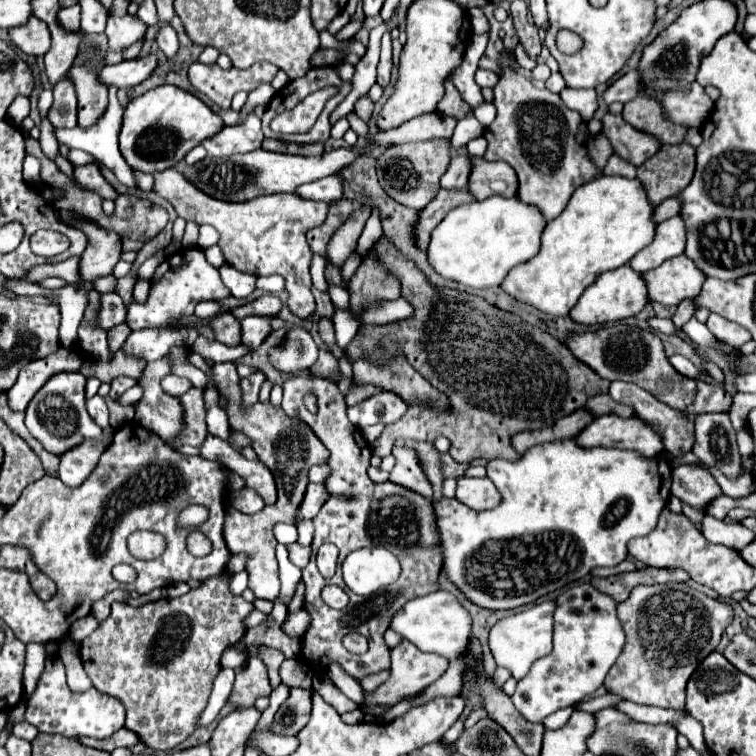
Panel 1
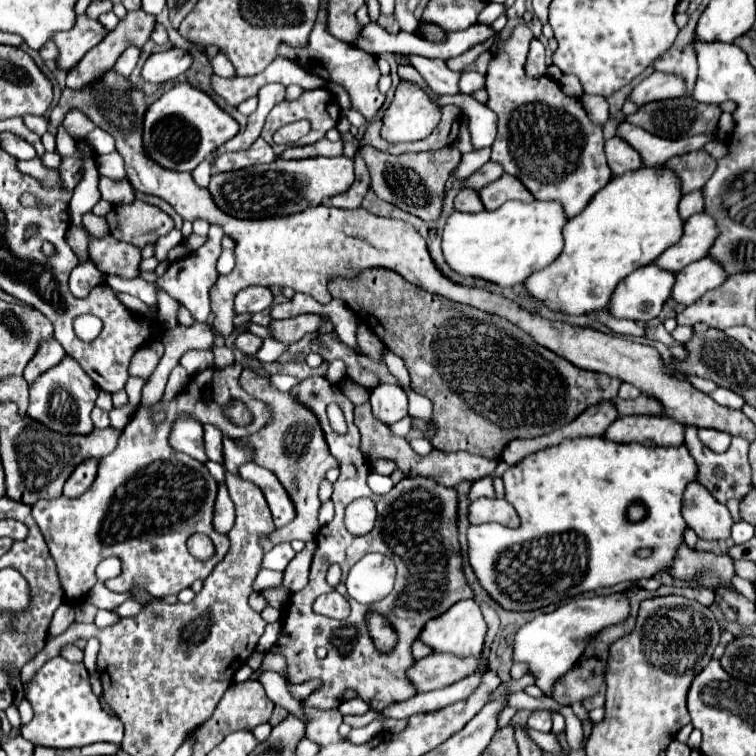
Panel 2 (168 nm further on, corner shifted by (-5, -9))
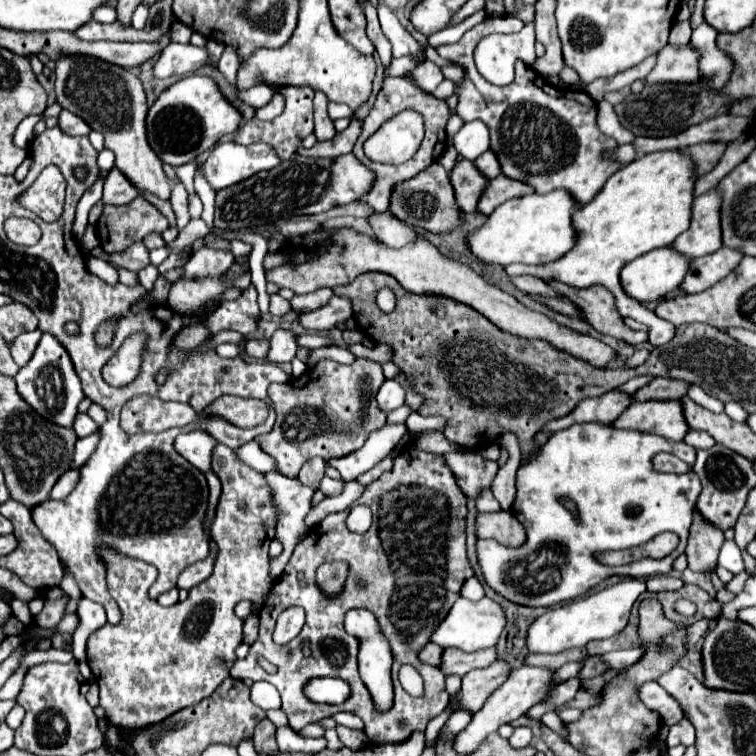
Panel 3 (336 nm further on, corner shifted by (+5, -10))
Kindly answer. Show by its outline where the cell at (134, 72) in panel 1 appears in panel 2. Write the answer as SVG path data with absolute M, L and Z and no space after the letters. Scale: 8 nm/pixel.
M168 49L154 53L146 59L142 69L142 79L148 83L166 83L170 79L180 77L192 63L192 57L184 49Z

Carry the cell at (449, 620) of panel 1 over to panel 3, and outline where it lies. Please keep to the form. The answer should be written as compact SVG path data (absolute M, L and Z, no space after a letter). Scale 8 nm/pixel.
M484 596L478 602L472 602L468 598L458 598L454 608L448 612L446 620L432 634L432 642L436 642L442 648L462 648L466 652L474 652L488 646L496 646L504 626L506 626L506 614L502 606L492 598Z

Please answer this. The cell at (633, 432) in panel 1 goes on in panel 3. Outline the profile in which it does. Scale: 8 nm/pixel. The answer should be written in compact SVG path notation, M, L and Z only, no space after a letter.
M682 400L632 402L628 410L622 412L622 416L614 422L614 426L658 434L676 442L684 440L686 432L690 430L682 412Z

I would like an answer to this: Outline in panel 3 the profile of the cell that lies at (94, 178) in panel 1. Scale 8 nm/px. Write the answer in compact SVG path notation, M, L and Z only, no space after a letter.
M112 168L106 182L104 182L104 204L128 204L138 196L138 188L134 188L134 184L130 184L130 180L126 180L126 176L122 176L122 172L118 172L118 168Z

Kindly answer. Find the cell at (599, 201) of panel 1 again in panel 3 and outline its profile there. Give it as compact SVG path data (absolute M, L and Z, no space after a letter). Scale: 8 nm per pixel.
M662 150L636 158L612 174L596 198L574 214L578 242L566 256L542 266L508 264L504 270L508 276L530 274L542 280L556 278L576 288L602 284L616 296L616 306L622 318L628 316L648 326L652 346L668 344L674 338L676 328L670 322L658 318L654 312L646 310L638 300L626 296L620 284L620 270L634 258L654 248L670 246L682 232L688 230L696 178L694 162L680 150Z

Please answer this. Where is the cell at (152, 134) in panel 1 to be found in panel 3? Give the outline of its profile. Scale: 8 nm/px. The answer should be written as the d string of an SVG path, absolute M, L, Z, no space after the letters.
M186 76L160 94L160 98L148 110L146 128L150 146L158 158L170 166L182 166L210 150L224 136L232 134L240 122L242 114L226 100L216 80L208 76Z

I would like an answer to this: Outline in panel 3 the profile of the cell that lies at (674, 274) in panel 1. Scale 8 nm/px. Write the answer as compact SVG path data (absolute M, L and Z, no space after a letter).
M720 248L718 252L712 252L708 256L696 258L690 266L688 276L682 282L682 290L686 294L692 292L702 292L708 290L710 286L714 286L716 282L720 282L722 278L726 278L742 260L742 252L736 252L732 248Z

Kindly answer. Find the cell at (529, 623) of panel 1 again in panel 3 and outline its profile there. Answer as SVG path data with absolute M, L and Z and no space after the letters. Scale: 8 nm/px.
M622 580L618 584L606 586L600 592L594 592L586 598L572 600L560 608L548 610L536 622L528 628L528 650L530 652L550 652L558 654L574 646L586 646L590 640L602 640L618 634L630 618L630 610L634 602L640 598L640 594L646 592L644 580Z

